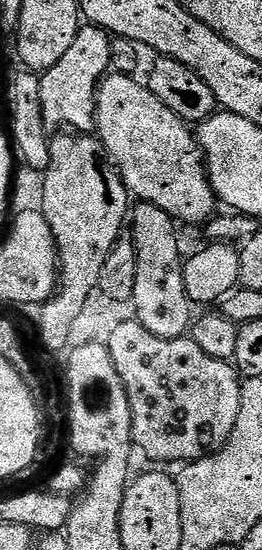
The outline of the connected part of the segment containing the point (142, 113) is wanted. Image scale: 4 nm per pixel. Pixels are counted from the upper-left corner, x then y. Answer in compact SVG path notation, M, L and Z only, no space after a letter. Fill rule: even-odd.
M110 73L101 80L101 86L97 88L96 138L104 145L106 155L121 174L130 196L143 203L159 205L159 209L174 221L204 224L214 214L213 206L218 206L219 200L209 184L205 156L201 154L194 132L190 124L171 113L171 109L167 109L167 105L163 105L163 101L159 101L144 82L136 83L135 80L133 75L116 73Z

